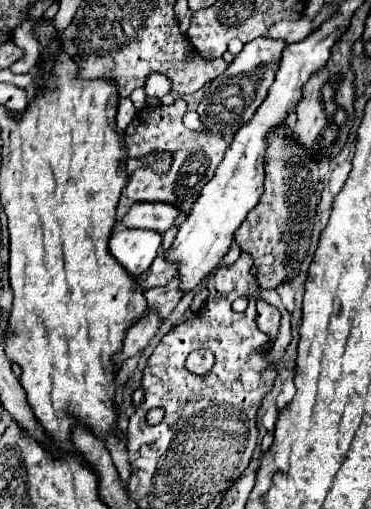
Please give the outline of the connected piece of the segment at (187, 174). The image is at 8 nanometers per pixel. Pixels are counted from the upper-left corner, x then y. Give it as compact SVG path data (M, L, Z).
M178 99L174 105L158 105L158 107L148 107L142 109L128 129L124 131L126 145L128 145L128 157L132 159L144 159L150 153L156 151L166 151L172 155L172 165L166 175L158 175L152 167L138 167L126 185L126 195L132 201L166 201L176 205L182 215L188 215L194 201L200 197L202 187L214 177L216 167L220 165L224 151L226 151L226 141L222 135L214 133L204 133L204 131L190 131L182 123L182 115L186 113L186 103Z

